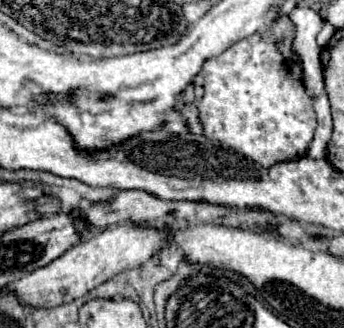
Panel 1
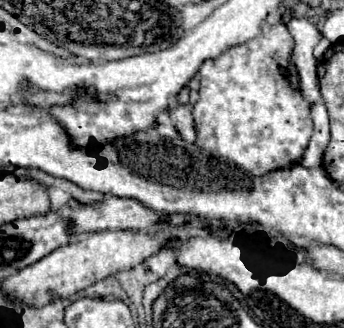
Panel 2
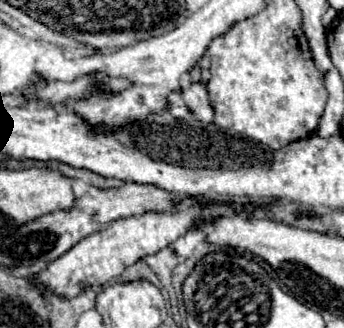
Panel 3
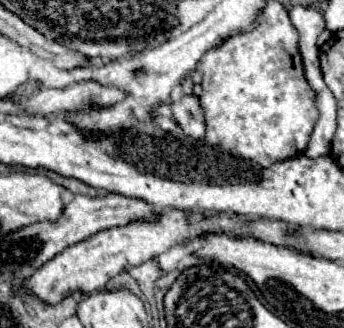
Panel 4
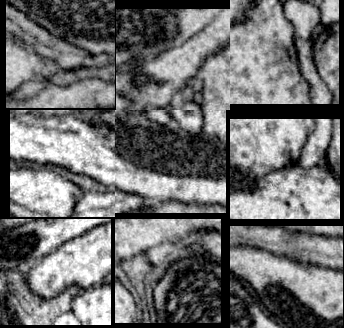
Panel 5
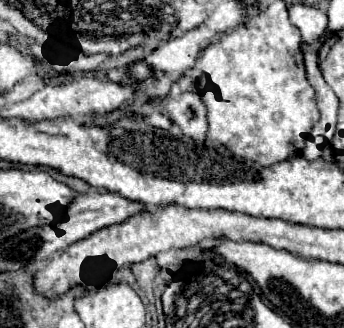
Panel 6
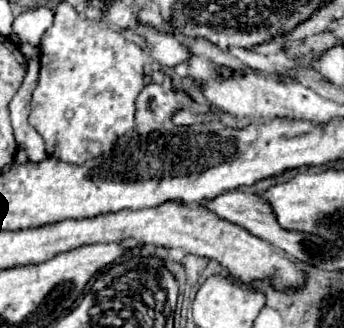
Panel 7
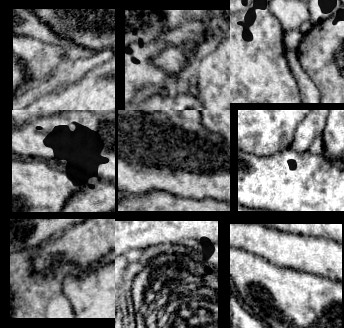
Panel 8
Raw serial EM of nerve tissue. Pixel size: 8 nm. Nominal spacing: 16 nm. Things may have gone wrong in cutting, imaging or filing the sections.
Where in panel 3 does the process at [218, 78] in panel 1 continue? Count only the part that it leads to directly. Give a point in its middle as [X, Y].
[263, 85]

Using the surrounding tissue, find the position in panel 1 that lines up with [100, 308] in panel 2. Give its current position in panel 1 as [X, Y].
[111, 306]

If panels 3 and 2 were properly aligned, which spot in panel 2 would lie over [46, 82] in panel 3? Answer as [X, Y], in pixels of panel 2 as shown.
[34, 88]

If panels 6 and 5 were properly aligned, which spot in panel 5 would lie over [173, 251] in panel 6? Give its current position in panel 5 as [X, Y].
[164, 246]

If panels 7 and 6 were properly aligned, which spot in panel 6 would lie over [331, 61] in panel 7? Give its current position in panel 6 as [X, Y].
[12, 62]

